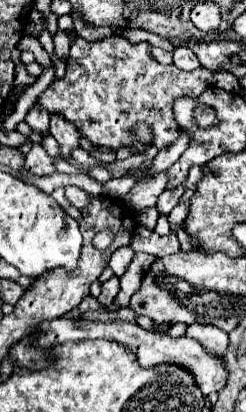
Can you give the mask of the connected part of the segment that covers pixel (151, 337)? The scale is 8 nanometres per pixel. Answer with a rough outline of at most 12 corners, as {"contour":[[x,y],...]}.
{"contour":[[42,322],[58,344],[106,338],[136,352],[144,368],[180,364],[208,396],[226,384],[222,358],[194,338],[170,338],[138,324]]}

